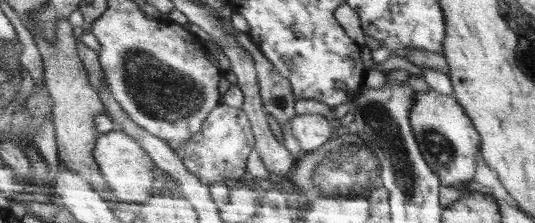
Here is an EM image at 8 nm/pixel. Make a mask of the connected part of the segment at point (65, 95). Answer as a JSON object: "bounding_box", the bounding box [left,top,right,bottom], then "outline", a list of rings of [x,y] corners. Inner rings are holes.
{"bounding_box":[32,19,118,202],"outline":[[[61,19],[60,22],[57,22],[57,28],[57,40],[53,40],[53,42],[43,40],[37,34],[32,34],[32,36],[42,56],[44,84],[52,97],[52,122],[54,123],[59,160],[69,170],[76,172],[79,177],[87,180],[104,201],[116,202],[118,199],[113,196],[113,192],[111,192],[111,188],[109,188],[105,180],[104,173],[100,171],[93,154],[96,148],[97,136],[99,136],[95,120],[100,114],[105,114],[103,104],[101,104],[97,92],[89,86],[87,74],[85,74],[83,64],[81,64],[81,60],[77,56],[71,24],[67,20]]]}

